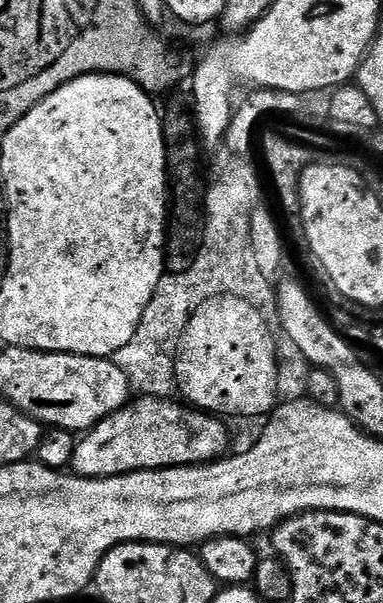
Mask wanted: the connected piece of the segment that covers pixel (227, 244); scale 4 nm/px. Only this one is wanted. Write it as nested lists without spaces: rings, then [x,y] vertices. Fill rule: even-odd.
[[[226,158],[223,163],[225,179],[215,179],[213,188],[203,195],[205,240],[195,265],[179,276],[179,281],[163,281],[155,289],[135,337],[123,345],[115,361],[123,373],[127,373],[130,388],[142,396],[154,395],[168,399],[178,390],[177,348],[191,321],[193,312],[215,295],[234,295],[262,309],[277,306],[274,284],[269,283],[258,270],[251,245],[251,217],[259,207],[257,201],[257,171],[252,162]]]

